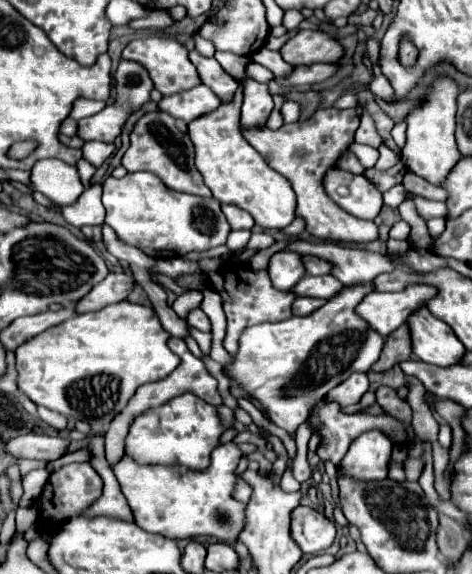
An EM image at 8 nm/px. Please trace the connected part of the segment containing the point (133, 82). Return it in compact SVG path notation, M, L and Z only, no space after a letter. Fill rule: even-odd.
M120 61L118 69L114 71L112 77L114 77L114 91L116 91L114 101L106 109L102 109L100 113L78 121L78 135L84 141L94 139L94 141L104 141L104 143L114 143L114 139L120 135L120 131L122 131L124 123L128 121L128 117L132 113L136 113L144 103L150 101L150 93L154 89L154 85L148 77L148 71L138 61Z

